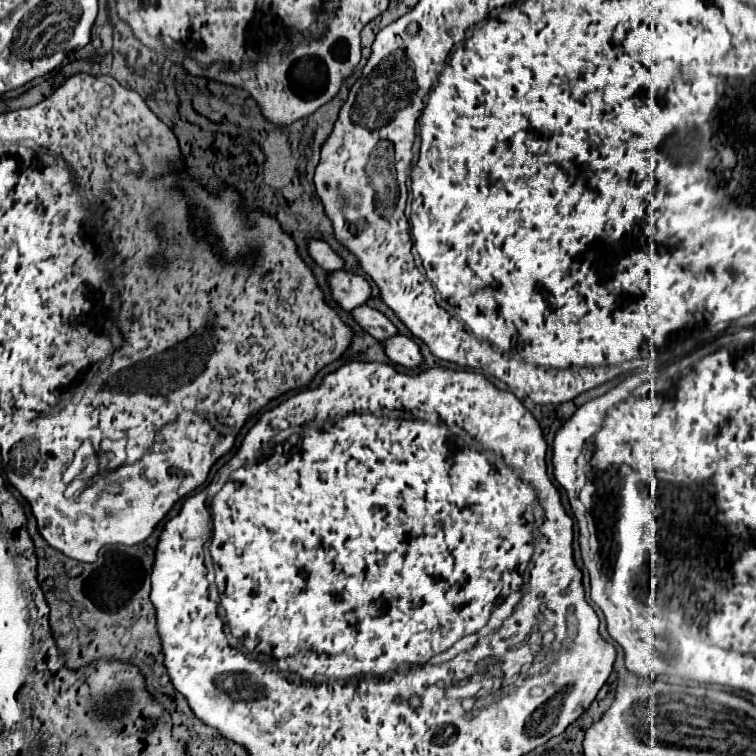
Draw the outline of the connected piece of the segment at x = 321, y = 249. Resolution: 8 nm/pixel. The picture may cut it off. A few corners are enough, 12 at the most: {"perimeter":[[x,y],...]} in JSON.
{"perimeter":[[308,241],[312,259],[326,271],[344,269],[344,259],[324,241]]}

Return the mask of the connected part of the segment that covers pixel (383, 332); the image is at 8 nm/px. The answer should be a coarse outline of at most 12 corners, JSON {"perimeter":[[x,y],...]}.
{"perimeter":[[368,305],[356,307],[354,317],[374,339],[398,335],[384,313]]}

